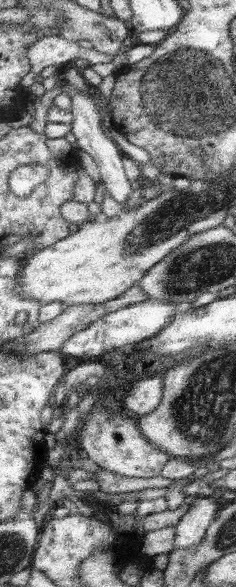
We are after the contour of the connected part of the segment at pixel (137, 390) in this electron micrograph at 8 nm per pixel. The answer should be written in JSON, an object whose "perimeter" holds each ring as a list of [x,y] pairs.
{"perimeter":[[[162,374],[136,382],[124,400],[125,410],[135,417],[154,412],[162,404],[164,384]]]}

